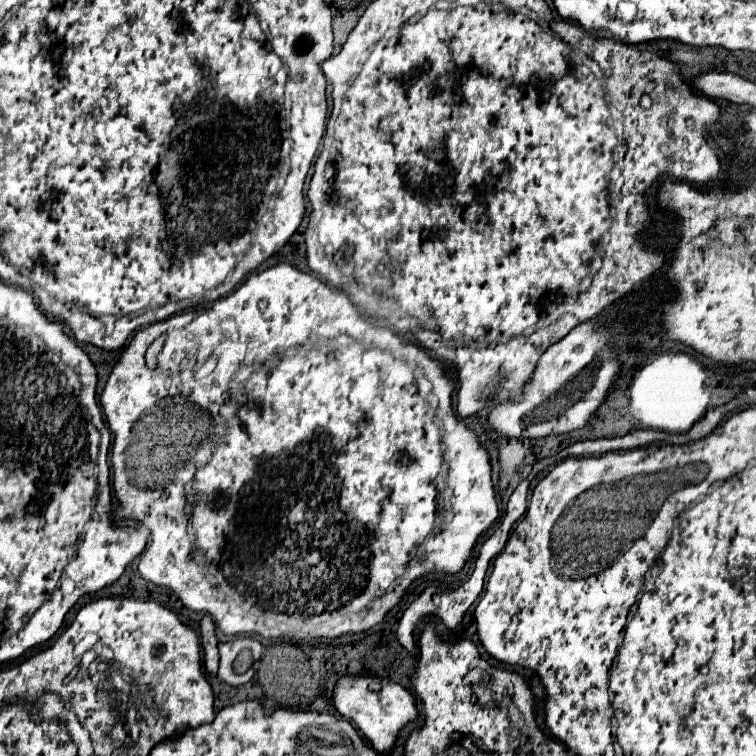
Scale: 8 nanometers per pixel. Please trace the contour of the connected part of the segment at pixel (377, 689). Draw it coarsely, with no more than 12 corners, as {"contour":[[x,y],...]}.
{"contour":[[339,676],[337,712],[377,752],[417,716],[409,690],[387,678]]}

